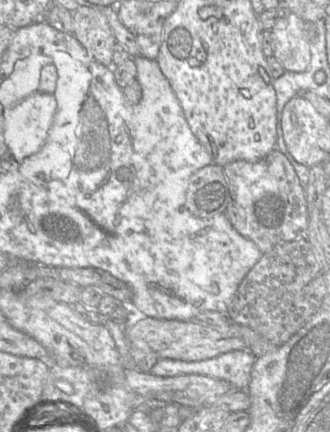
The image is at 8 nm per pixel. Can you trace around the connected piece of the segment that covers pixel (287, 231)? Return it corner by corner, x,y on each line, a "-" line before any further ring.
274,149
257,162
237,160
226,164
223,171
230,190
230,203
226,216
236,231
254,242
261,253
270,251
274,246
298,239
306,239
308,229
308,211
303,186
291,163
279,150

